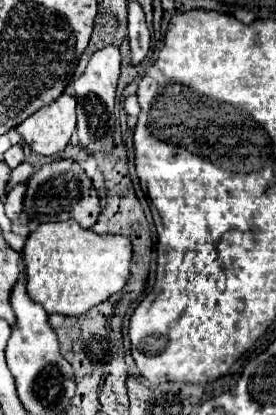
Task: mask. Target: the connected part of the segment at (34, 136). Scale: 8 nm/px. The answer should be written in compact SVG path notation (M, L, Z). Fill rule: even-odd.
M63 93L55 103L17 125L17 131L39 155L57 155L67 147L75 131L75 105L75 97Z

